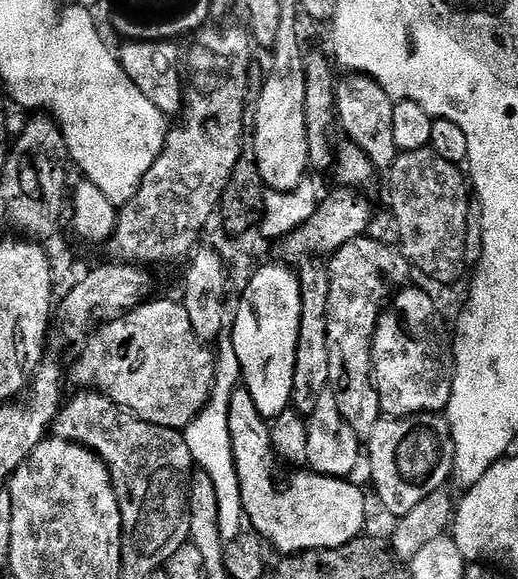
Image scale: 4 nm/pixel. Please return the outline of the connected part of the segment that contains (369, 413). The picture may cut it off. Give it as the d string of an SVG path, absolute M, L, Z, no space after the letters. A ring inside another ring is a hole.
M370 238L354 239L342 245L328 263L332 295L328 302L328 382L330 390L336 395L338 409L342 409L342 417L361 441L371 437L374 425L378 425L382 417L379 389L372 373L372 336L380 324L382 308L390 292L395 293L409 286L411 279L408 278L414 275L414 268L403 250L396 248L395 251L390 244Z

